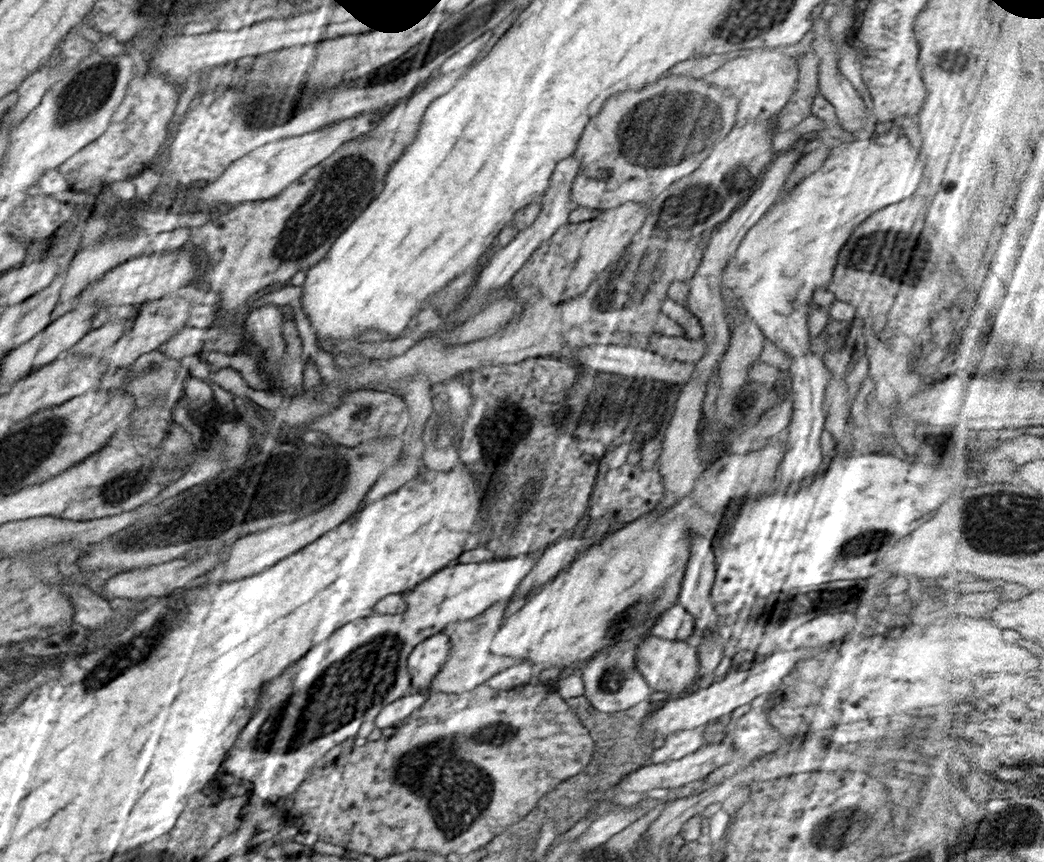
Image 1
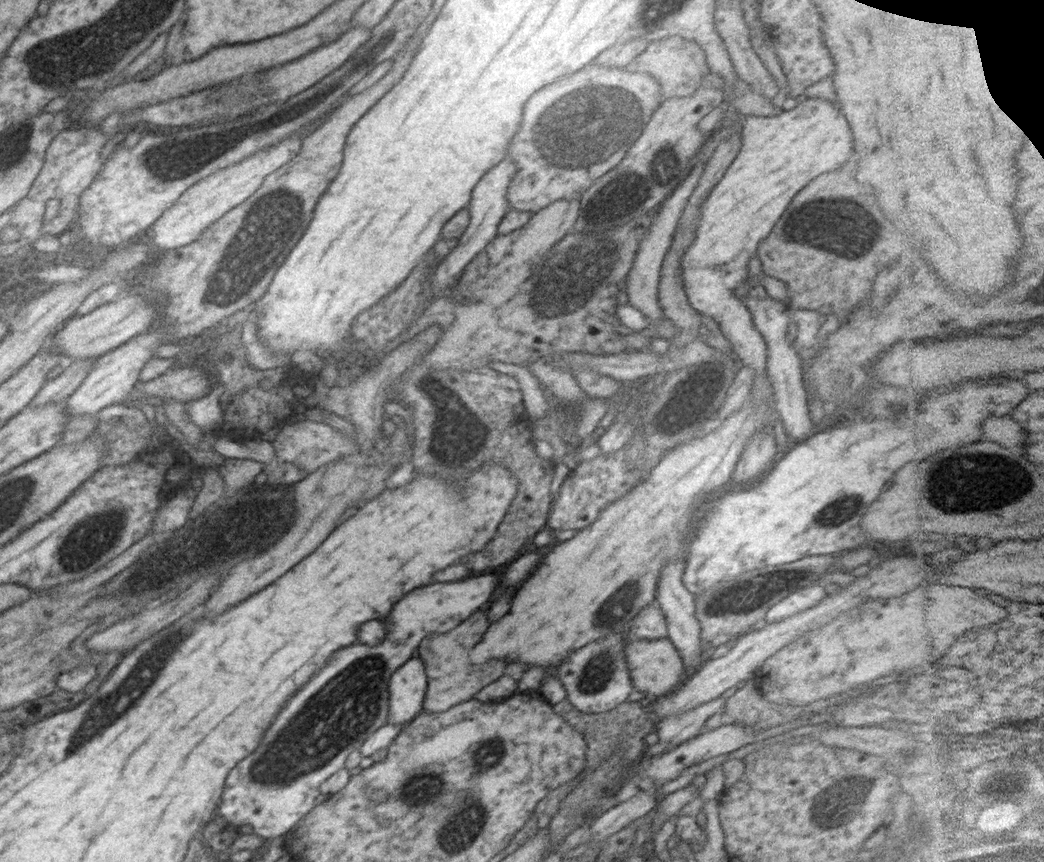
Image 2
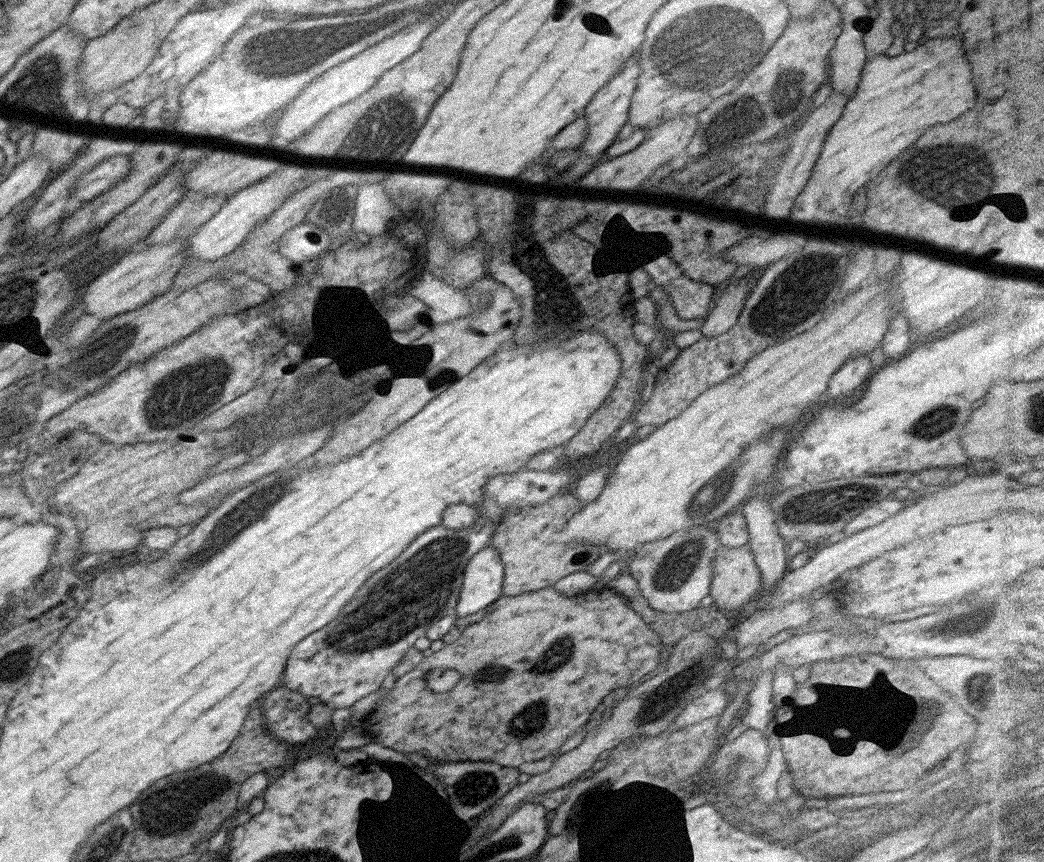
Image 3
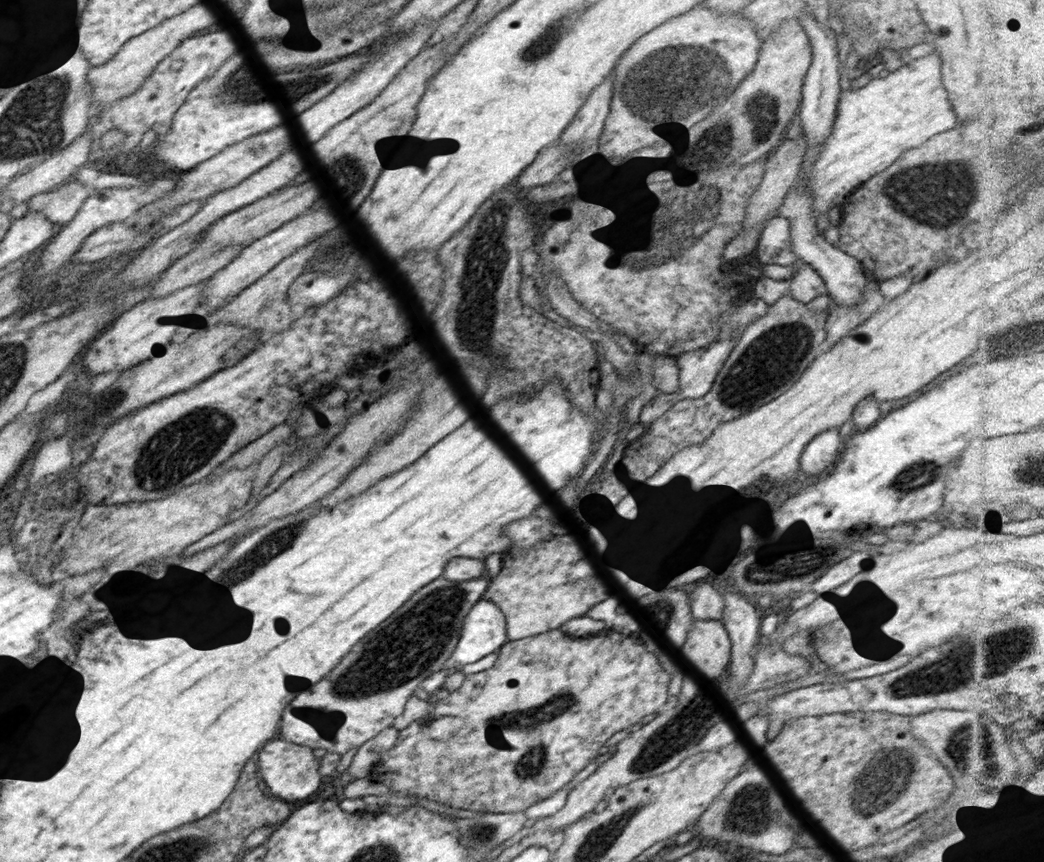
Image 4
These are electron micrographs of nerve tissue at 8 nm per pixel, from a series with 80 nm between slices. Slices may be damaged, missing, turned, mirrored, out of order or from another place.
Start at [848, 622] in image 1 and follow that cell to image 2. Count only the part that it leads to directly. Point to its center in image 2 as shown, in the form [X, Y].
[797, 602]

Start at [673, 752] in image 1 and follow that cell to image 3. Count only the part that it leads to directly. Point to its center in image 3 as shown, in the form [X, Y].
[765, 625]

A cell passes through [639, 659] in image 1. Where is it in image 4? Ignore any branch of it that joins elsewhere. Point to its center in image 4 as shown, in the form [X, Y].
[706, 653]

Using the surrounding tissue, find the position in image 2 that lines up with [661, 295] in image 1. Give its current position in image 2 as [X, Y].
[597, 296]

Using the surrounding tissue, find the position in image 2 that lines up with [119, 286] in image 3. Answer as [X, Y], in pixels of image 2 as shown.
[20, 435]

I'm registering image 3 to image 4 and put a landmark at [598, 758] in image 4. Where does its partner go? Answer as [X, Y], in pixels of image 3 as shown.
[595, 714]

